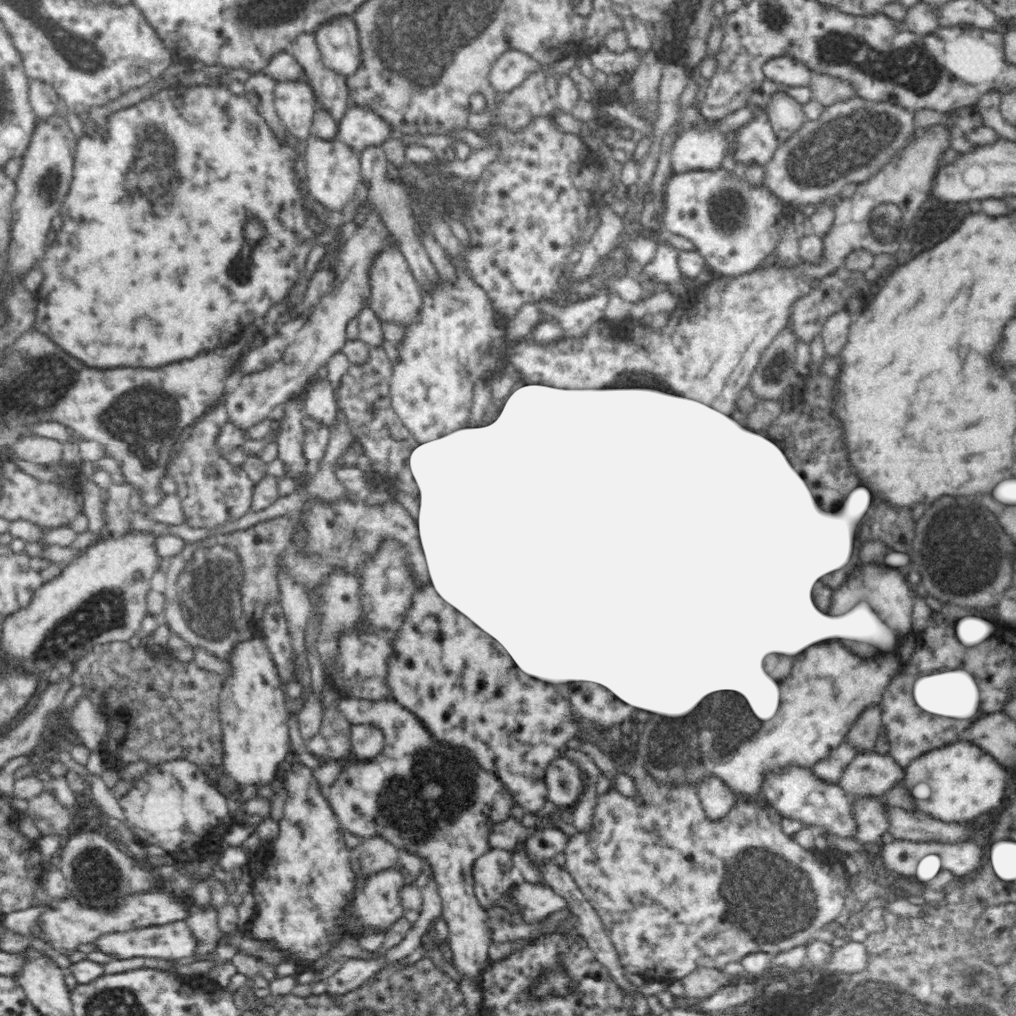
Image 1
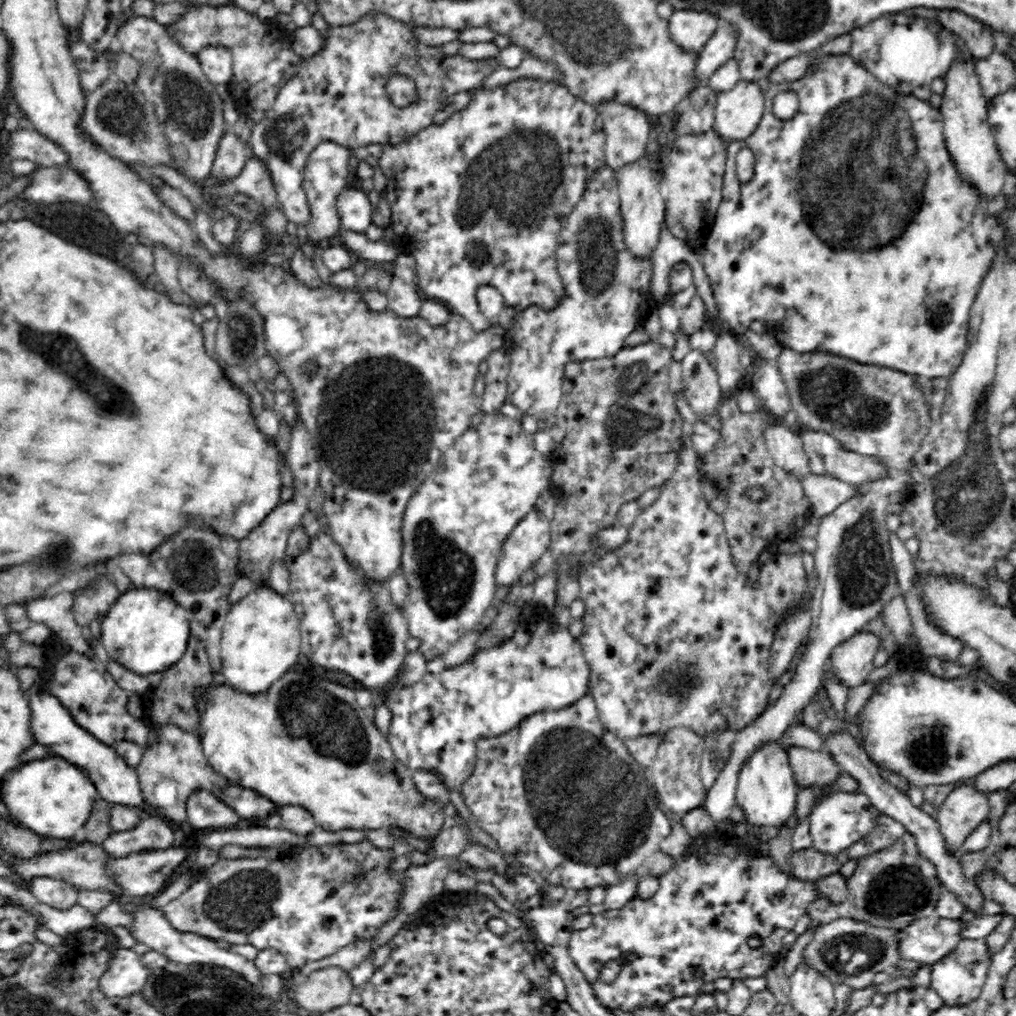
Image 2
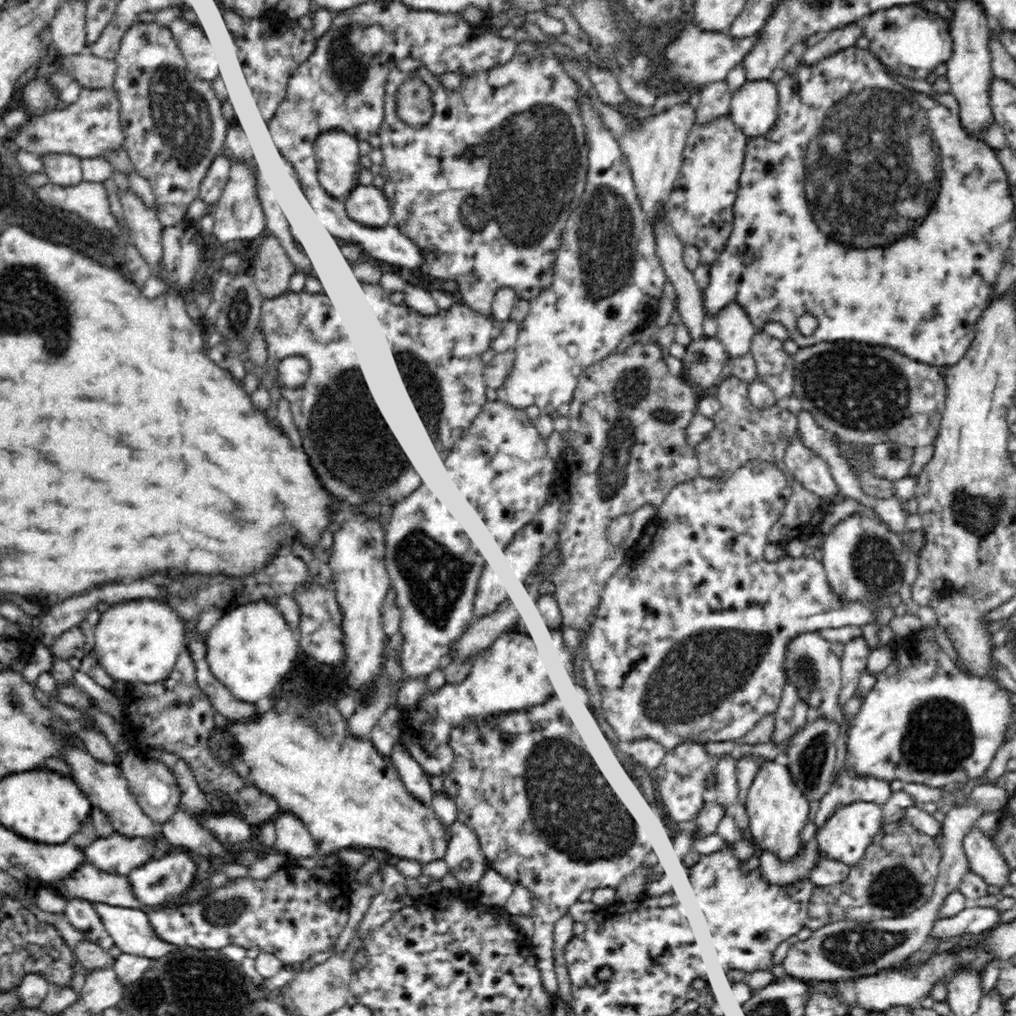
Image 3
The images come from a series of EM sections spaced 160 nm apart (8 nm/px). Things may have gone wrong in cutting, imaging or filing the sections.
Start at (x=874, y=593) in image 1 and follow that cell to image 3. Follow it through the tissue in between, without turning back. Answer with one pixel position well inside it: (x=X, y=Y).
(x=137, y=640)

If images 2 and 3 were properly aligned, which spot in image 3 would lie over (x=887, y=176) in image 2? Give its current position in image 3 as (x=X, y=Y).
(x=898, y=170)

